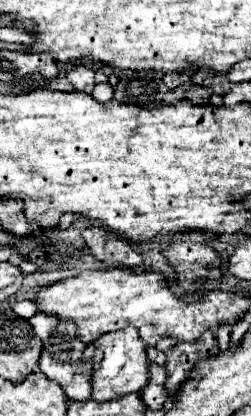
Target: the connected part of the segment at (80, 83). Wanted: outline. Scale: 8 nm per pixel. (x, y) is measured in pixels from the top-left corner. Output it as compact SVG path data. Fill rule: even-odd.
M74 66L70 72L66 72L66 76L68 76L68 80L72 82L72 86L76 90L86 92L86 94L90 94L94 84L96 84L94 82L94 72L90 68L86 68L86 66Z

